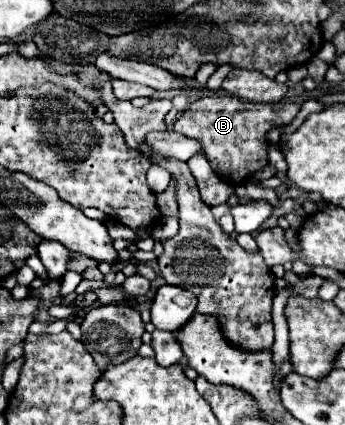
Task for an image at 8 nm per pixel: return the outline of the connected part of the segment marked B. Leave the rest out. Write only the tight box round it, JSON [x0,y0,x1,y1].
[174,96,300,186]

